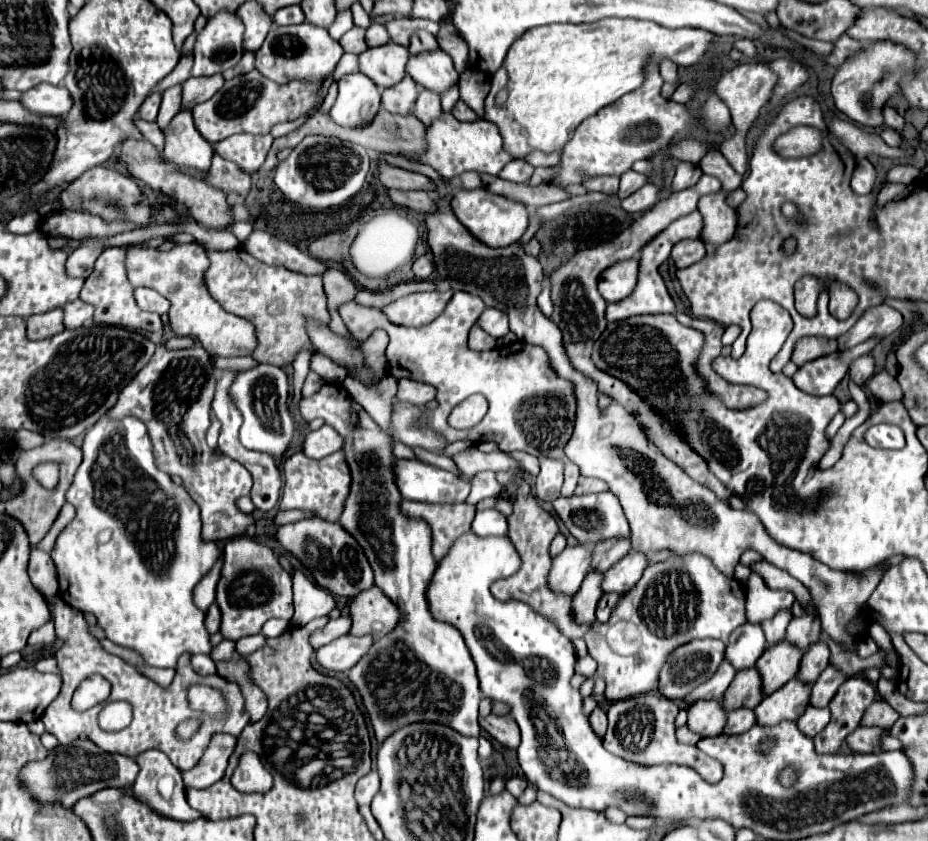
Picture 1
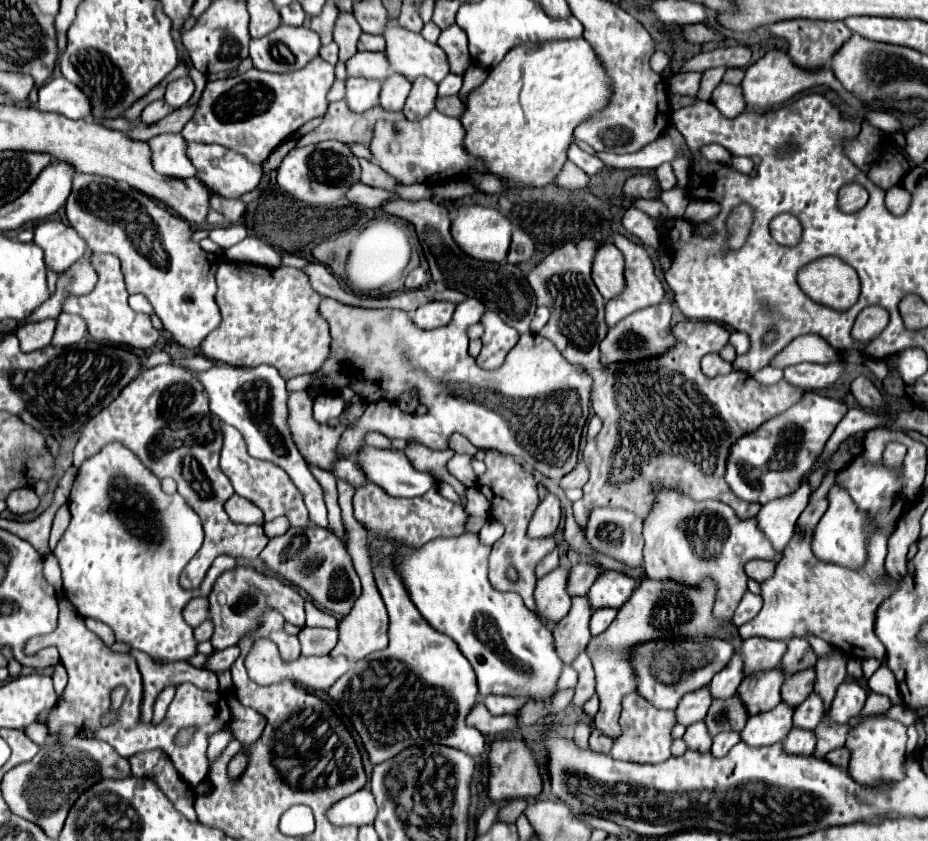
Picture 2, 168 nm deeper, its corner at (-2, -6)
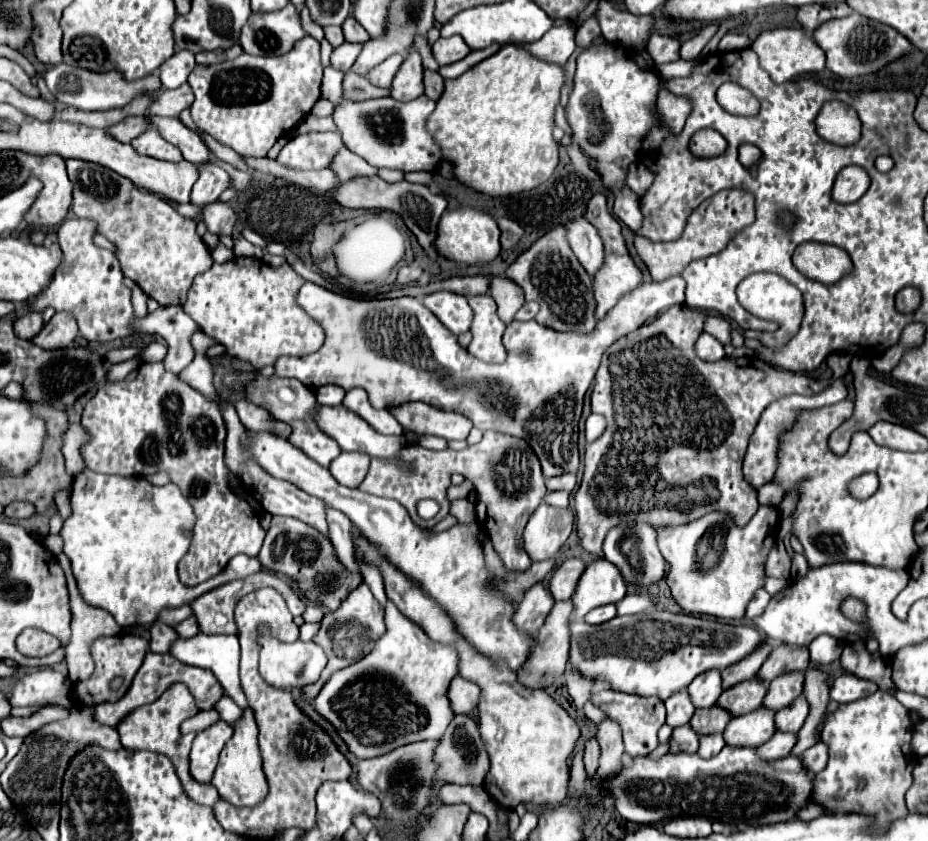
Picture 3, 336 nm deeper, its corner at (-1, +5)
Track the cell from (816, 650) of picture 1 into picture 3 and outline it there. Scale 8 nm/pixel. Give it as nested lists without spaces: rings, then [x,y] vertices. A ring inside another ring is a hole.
[[[802,671],[778,675],[774,681],[768,683],[768,691],[766,691],[762,705],[766,709],[780,711],[780,709],[788,707],[796,697],[802,695],[802,685],[804,685],[804,673]]]

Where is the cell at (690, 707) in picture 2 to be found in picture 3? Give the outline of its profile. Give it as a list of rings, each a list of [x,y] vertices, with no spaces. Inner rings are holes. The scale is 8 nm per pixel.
[[[686,691],[674,693],[674,697],[666,701],[666,725],[670,725],[672,729],[686,725],[692,715],[694,715],[694,705],[690,705],[690,697]]]

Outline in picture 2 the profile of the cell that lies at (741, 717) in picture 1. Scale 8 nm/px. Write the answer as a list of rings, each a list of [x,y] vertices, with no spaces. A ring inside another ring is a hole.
[[[727,730],[727,732],[721,732],[713,738],[713,746],[711,746],[711,752],[715,752],[715,756],[725,756],[735,744],[741,742],[741,732],[733,732],[733,730]]]

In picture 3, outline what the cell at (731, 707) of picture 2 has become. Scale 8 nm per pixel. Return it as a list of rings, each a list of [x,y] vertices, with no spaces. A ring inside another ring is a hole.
[[[714,705],[710,709],[698,709],[690,719],[690,725],[698,735],[712,735],[712,733],[722,733],[730,719],[732,715],[728,711]]]

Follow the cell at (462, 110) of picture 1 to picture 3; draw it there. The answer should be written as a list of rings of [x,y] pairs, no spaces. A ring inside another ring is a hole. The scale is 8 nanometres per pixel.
[[[424,69],[424,93],[426,93],[426,97],[430,97],[432,101],[438,101],[442,91],[444,91],[442,75],[438,71]]]

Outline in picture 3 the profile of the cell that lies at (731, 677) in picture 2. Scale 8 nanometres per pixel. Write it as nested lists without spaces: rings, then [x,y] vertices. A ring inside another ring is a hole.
[[[712,669],[710,673],[702,673],[702,677],[696,677],[688,687],[690,701],[694,703],[696,709],[712,707],[718,701],[720,693],[722,693],[722,677],[716,669]]]

